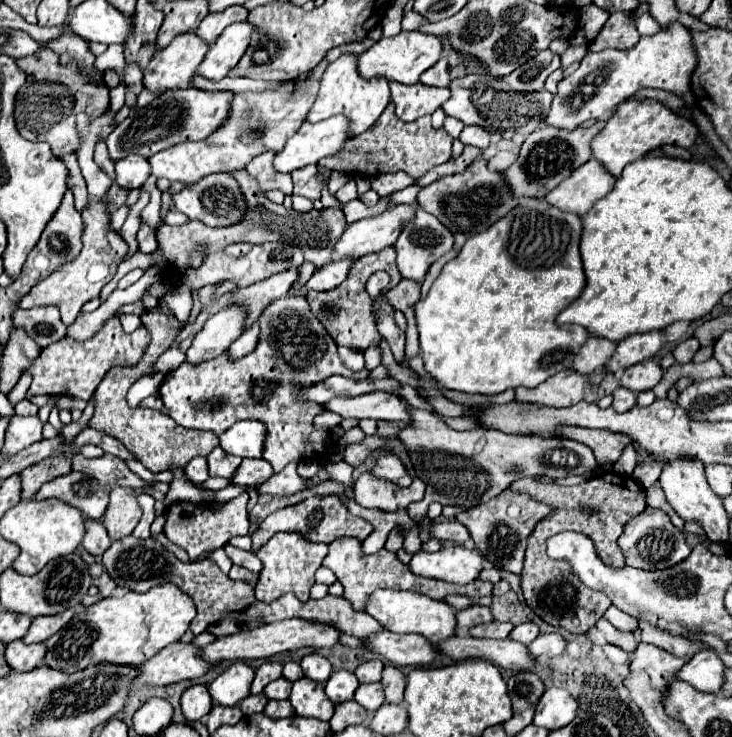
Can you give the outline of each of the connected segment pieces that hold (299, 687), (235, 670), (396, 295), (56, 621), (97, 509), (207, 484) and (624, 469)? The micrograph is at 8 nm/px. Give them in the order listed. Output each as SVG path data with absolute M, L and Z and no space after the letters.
M306 677L298 679L292 685L290 703L300 717L314 717L320 721L328 721L334 713L334 705L326 699L324 683L310 681Z
M236 661L208 685L208 691L214 703L224 707L234 707L238 705L238 701L250 695L252 679L254 679L254 669L250 669L242 661Z
M400 279L400 283L392 287L386 297L394 309L400 309L406 313L406 319L414 317L414 303L420 299L420 283Z
M68 607L66 611L58 613L58 615L44 615L44 617L36 617L28 629L28 633L24 635L24 643L40 643L46 641L48 637L52 637L56 631L60 631L72 617L76 615L74 607Z
M70 471L44 483L36 493L36 499L48 497L64 499L66 503L78 507L88 519L100 519L108 505L108 491L102 489L94 477L80 471Z
M209 477L204 483L196 486L201 489L218 490L229 485L231 485L230 480L224 480L221 477Z
M628 445L618 462L614 465L613 471L618 474L624 474L624 475L632 475L634 468L637 464L637 454L632 447L632 445Z

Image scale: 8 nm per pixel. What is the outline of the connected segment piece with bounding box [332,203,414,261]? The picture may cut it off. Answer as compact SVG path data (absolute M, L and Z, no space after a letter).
M396 205L382 215L354 221L346 227L334 247L332 261L344 259L346 255L362 257L384 247L392 247L402 233L404 225L414 219L414 205Z

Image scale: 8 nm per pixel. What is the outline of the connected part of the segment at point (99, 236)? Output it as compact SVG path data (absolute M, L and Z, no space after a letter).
M88 201L88 205L82 209L82 217L86 219L82 251L78 253L76 259L72 259L70 263L62 263L50 277L36 283L32 287L32 291L22 299L22 309L40 307L40 305L58 305L62 321L66 325L70 325L76 319L76 315L80 313L82 305L86 301L98 297L100 289L108 281L112 281L112 277L116 275L118 265L122 263L122 259L128 253L128 245L118 231L110 229L110 211L108 211L106 203L104 201Z

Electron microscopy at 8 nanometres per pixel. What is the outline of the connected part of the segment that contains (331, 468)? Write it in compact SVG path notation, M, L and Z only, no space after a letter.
M344 460L337 463L329 462L325 469L327 471L328 478L332 478L347 486L351 485L353 481L352 473L354 468Z

